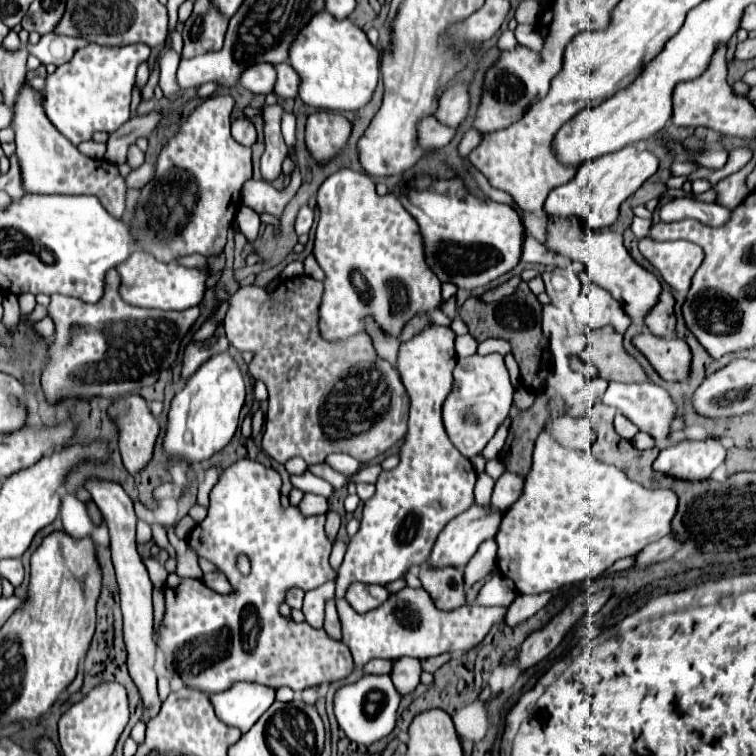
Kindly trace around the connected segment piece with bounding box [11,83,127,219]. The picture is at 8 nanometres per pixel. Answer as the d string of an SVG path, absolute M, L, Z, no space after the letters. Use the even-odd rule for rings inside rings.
M27 83L21 91L21 97L17 99L15 111L13 111L13 123L15 129L15 143L17 143L17 159L21 167L21 183L25 193L31 195L95 195L103 201L103 207L113 213L117 219L125 213L125 199L127 199L127 185L125 177L117 171L117 165L105 161L105 159L91 159L83 155L69 139L65 139L47 119L41 97L35 89L31 89Z

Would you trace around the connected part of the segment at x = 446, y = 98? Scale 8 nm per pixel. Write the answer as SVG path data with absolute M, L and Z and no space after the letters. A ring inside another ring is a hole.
M455 83L439 97L439 109L435 117L449 127L459 127L469 117L469 107L469 83Z

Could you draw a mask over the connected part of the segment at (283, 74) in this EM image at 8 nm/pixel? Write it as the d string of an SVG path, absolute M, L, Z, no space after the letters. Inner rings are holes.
M289 63L275 65L275 69L277 69L275 93L281 99L295 99L299 95L299 77L297 77L295 69Z

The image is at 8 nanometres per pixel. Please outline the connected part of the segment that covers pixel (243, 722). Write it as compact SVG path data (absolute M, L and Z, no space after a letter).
M235 683L231 689L215 693L209 699L221 721L247 733L275 703L275 691L259 683Z

